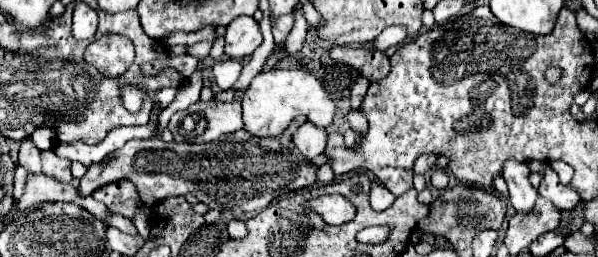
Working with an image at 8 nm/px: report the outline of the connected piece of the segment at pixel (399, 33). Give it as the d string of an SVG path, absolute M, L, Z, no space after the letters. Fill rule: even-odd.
M391 26L384 29L374 40L373 50L385 51L386 49L401 44L407 38L407 31L404 27Z

